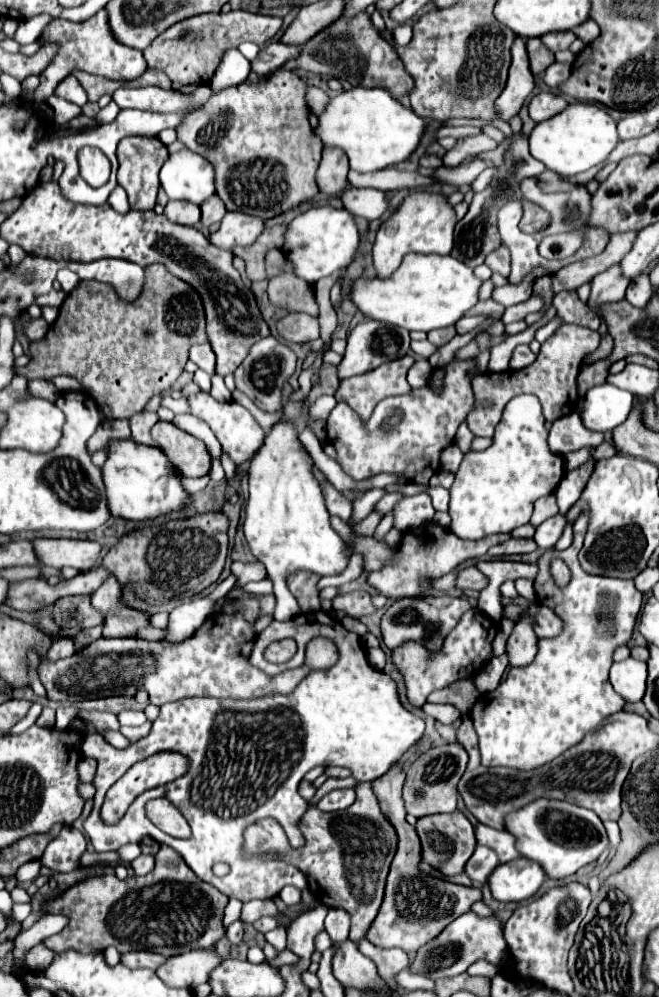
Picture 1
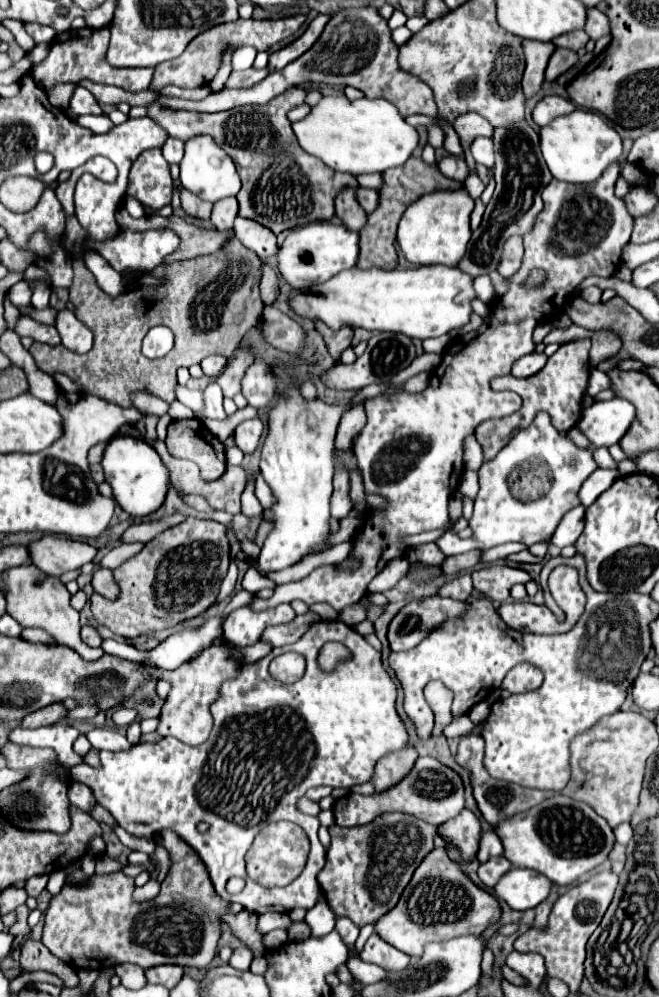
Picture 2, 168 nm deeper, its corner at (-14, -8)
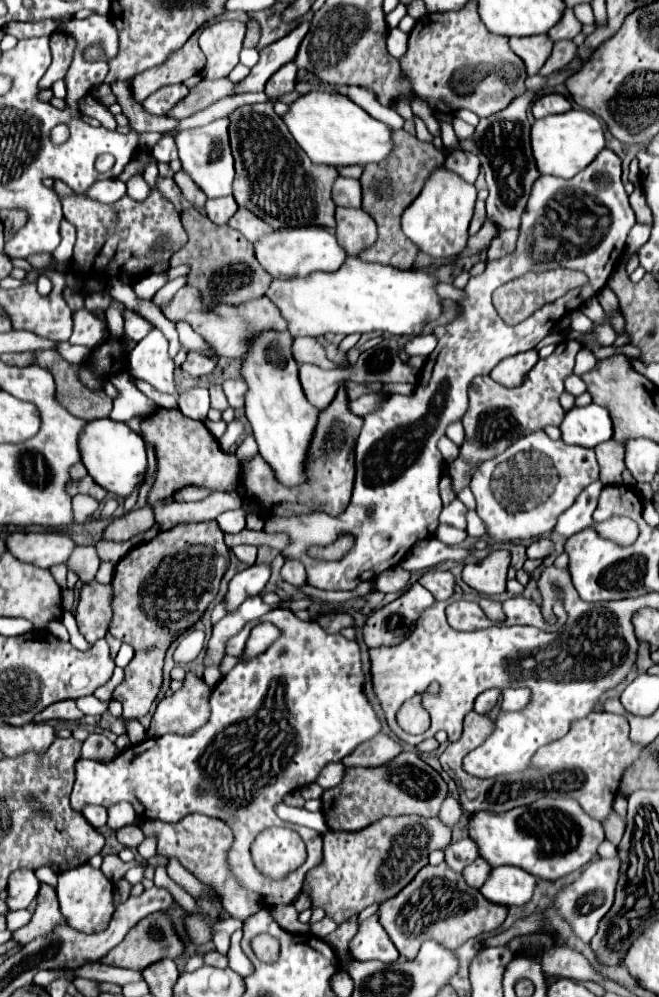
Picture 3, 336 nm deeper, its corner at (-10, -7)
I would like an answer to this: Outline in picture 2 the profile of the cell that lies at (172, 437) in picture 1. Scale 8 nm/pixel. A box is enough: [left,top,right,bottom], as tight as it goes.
[166,419,226,481]

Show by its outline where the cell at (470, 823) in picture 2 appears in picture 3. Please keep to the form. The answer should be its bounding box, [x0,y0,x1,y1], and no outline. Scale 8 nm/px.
[440,796,462,828]

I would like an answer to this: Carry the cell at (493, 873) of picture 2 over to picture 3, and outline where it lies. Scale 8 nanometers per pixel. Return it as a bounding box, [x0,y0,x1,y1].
[464,858,492,888]

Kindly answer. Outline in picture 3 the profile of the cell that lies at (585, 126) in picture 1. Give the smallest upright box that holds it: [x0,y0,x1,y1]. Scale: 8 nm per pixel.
[532,108,606,178]

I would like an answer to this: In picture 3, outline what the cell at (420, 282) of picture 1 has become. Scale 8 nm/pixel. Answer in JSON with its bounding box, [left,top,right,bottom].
[266,256,444,338]

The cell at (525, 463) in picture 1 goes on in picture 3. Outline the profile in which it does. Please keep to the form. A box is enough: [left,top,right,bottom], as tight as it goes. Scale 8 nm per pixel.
[472,430,600,542]

